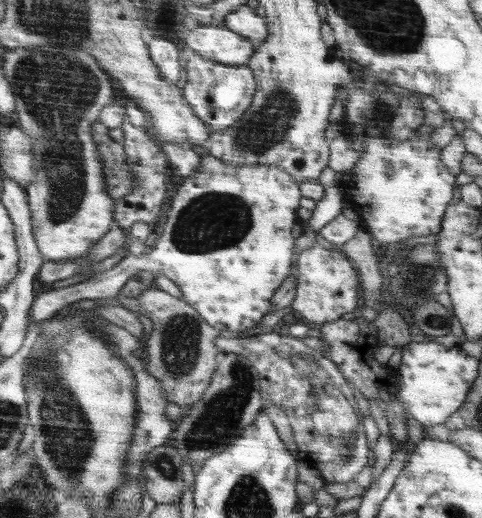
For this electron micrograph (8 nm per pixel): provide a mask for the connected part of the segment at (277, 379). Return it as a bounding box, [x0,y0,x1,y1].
[214,328,368,483]

